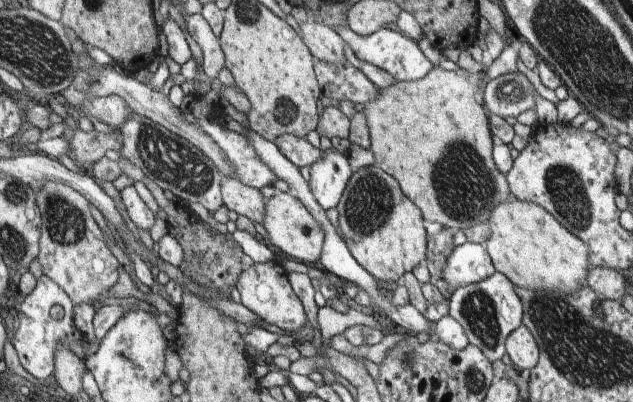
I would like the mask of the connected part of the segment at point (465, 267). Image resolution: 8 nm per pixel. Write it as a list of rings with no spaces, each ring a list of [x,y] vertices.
[[[467,241],[457,246],[443,268],[443,277],[449,284],[449,291],[477,283],[496,272],[491,256],[484,244]]]

